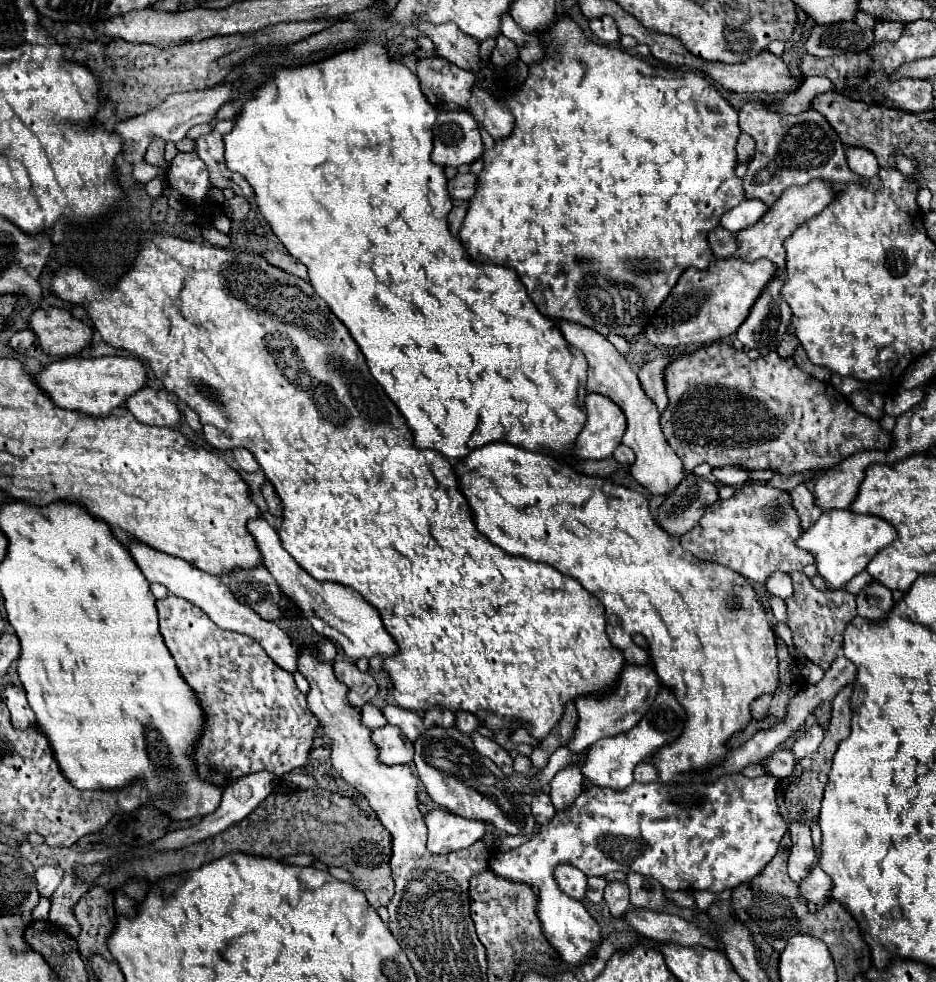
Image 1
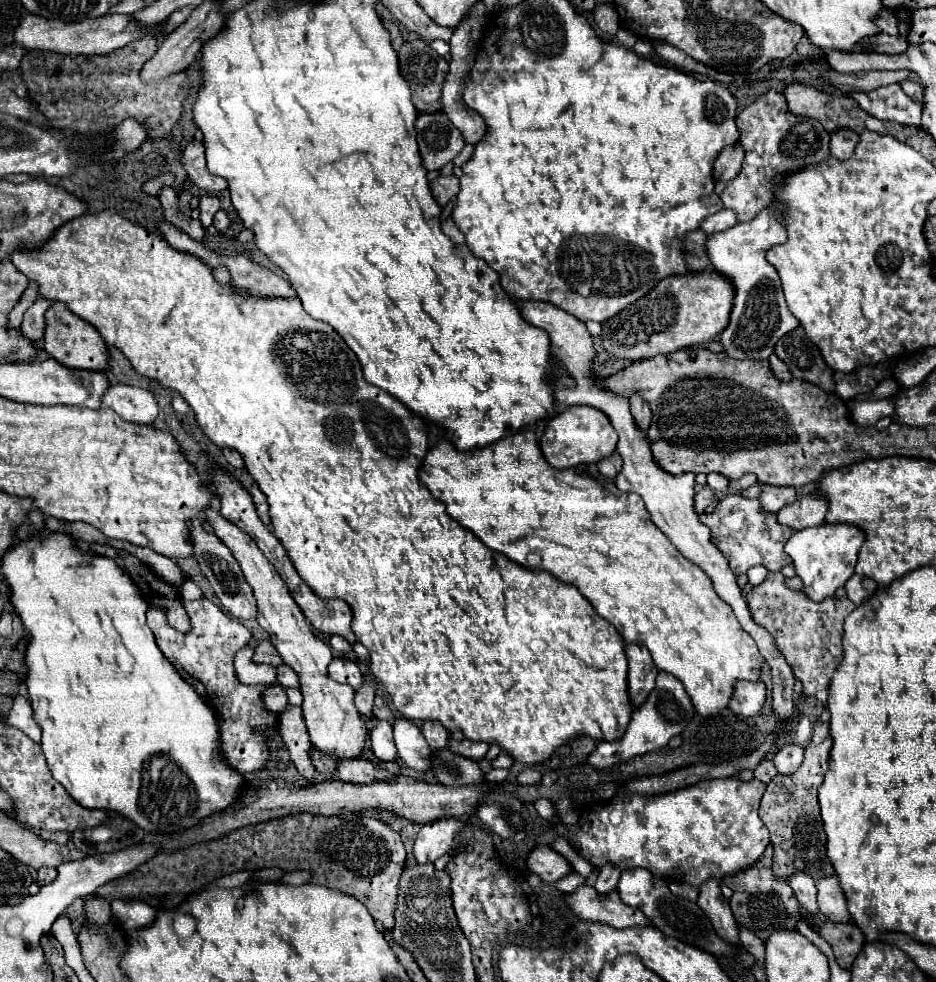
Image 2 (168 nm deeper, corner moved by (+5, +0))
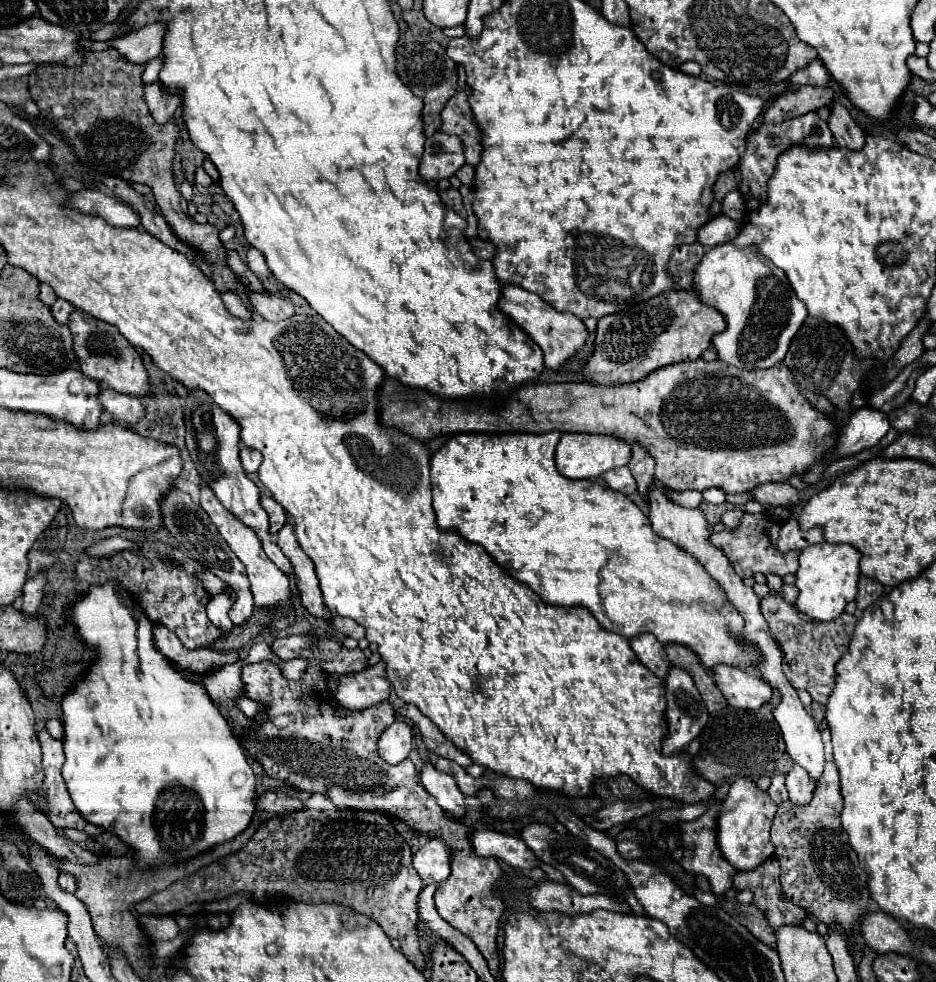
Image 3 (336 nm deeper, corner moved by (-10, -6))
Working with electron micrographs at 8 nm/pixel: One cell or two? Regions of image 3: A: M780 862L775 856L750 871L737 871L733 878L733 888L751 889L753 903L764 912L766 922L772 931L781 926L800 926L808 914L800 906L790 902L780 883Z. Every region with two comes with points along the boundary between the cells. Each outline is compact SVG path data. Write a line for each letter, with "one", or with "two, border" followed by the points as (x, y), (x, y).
A: one

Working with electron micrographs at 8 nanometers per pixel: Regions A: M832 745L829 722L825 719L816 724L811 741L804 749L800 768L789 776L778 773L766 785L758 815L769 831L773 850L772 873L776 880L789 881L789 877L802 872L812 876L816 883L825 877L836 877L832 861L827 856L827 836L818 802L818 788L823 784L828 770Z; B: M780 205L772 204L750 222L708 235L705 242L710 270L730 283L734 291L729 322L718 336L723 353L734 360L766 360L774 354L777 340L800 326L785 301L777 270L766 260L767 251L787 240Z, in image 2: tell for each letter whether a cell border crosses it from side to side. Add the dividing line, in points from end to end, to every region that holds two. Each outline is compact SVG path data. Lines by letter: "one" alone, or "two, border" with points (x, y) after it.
A: one
B: one

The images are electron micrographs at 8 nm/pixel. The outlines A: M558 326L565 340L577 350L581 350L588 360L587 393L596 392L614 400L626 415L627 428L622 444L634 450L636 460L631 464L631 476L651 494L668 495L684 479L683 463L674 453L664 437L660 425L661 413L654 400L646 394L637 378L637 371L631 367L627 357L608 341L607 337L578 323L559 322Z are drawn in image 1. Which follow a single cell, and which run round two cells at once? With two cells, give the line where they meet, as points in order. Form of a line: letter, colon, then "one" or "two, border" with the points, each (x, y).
A: one

